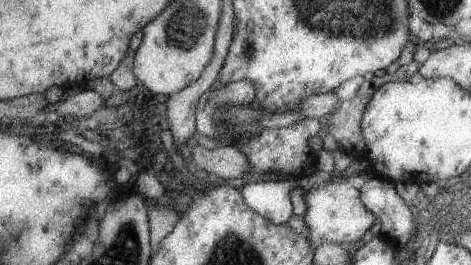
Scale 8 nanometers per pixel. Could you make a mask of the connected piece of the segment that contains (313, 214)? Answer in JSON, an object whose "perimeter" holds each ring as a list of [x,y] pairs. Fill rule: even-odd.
{"perimeter":[[[328,180],[317,187],[305,190],[303,201],[306,209],[302,218],[307,226],[307,237],[313,249],[324,241],[334,244],[357,241],[375,219],[373,212],[361,201],[360,190],[345,180]]]}

